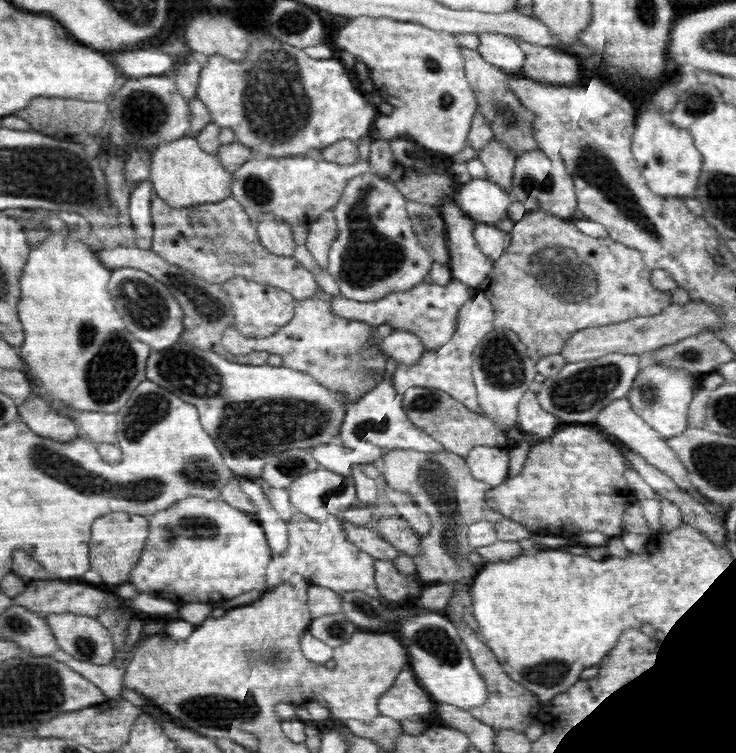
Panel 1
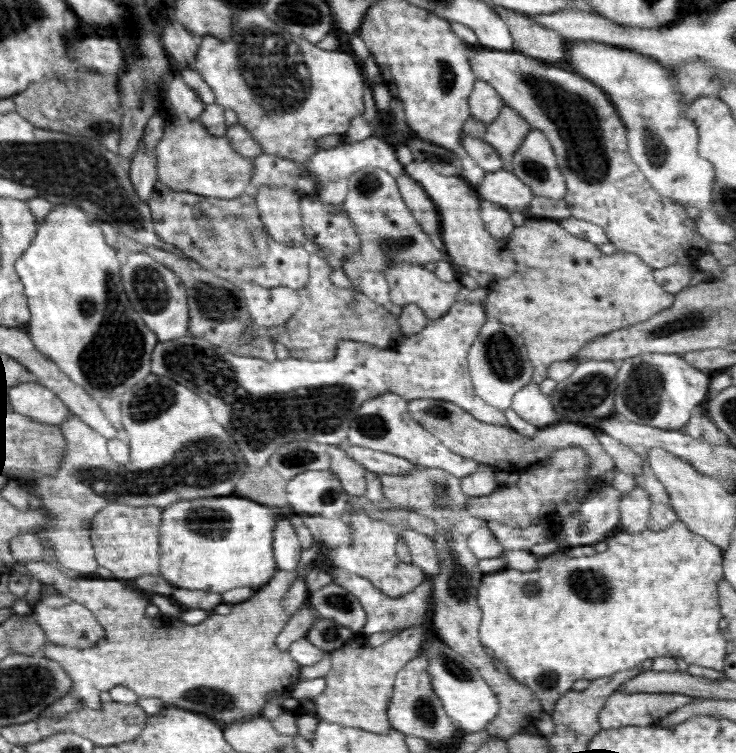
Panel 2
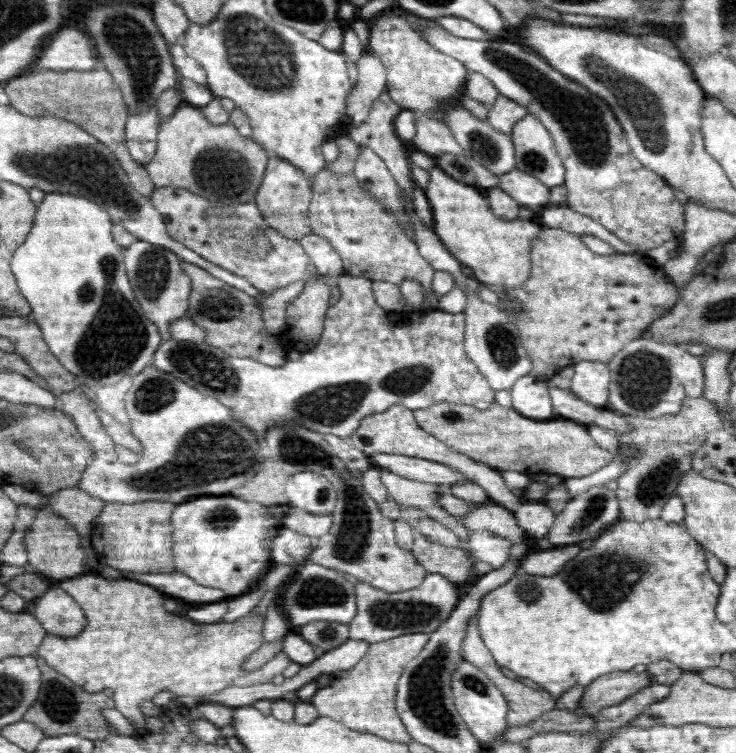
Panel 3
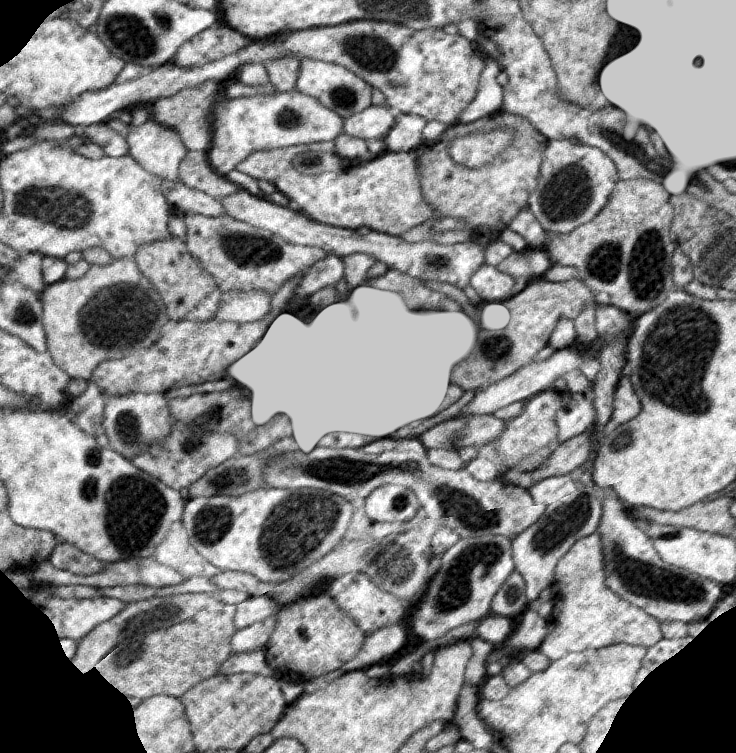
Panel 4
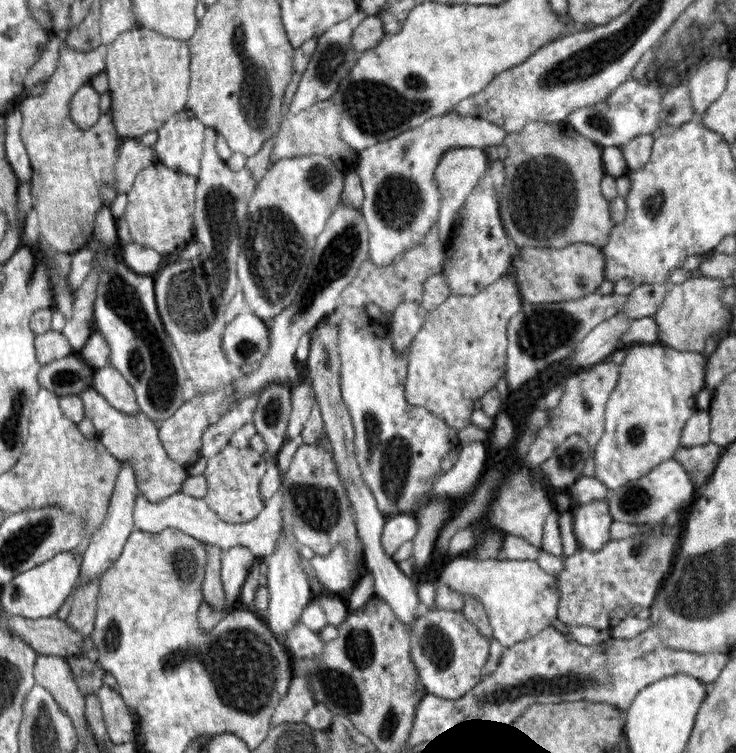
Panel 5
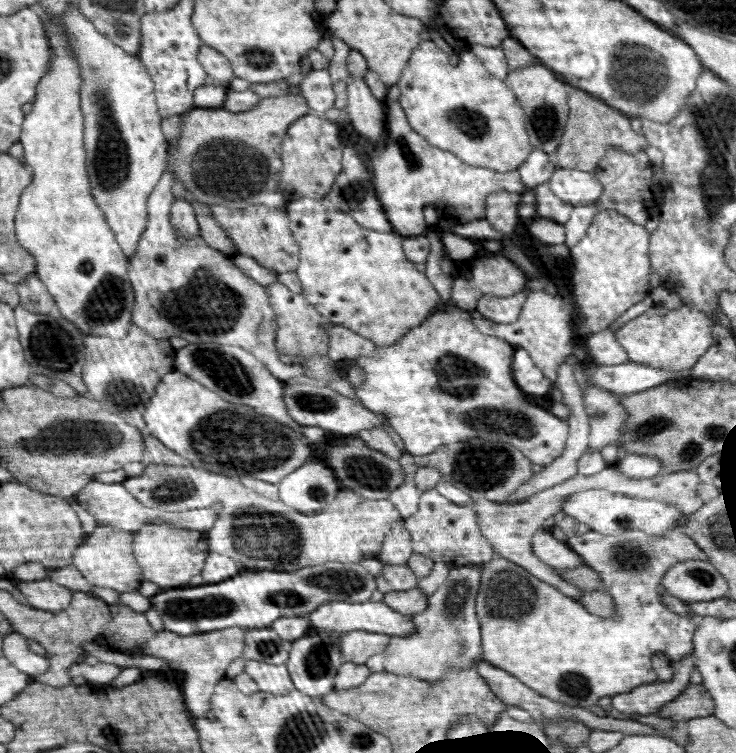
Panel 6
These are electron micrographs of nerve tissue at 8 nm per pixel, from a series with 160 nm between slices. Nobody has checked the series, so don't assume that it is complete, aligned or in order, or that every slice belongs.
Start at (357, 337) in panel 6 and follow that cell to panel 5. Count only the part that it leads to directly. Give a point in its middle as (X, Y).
(409, 317)

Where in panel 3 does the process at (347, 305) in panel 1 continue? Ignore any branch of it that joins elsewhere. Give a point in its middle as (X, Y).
(368, 238)

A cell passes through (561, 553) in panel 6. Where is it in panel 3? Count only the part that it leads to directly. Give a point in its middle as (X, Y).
(484, 546)

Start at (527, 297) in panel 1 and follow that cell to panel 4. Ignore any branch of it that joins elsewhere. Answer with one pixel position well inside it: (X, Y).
(486, 199)

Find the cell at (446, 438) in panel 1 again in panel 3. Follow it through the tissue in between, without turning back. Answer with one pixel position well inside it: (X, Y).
(500, 437)

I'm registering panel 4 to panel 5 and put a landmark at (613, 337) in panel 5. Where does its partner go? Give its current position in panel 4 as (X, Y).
(207, 184)

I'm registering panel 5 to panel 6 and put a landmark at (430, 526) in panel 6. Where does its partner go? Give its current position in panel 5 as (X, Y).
(234, 467)

